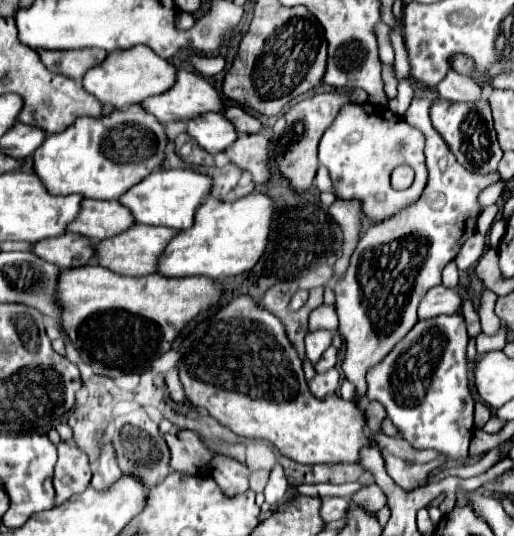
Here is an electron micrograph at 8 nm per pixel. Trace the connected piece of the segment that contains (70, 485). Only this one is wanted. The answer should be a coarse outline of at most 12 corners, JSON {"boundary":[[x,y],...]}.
{"boundary":[[59,443],[55,503],[83,493],[91,481],[87,453]]}

